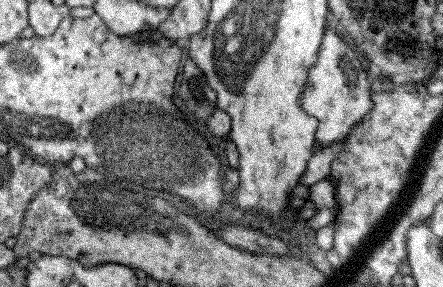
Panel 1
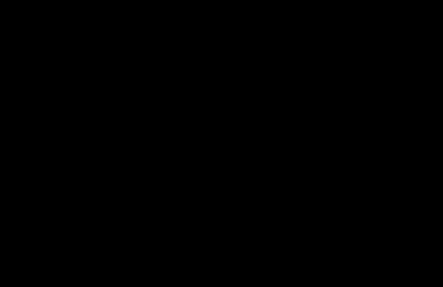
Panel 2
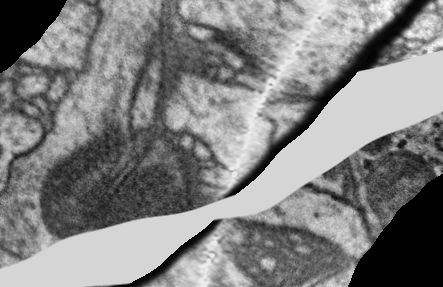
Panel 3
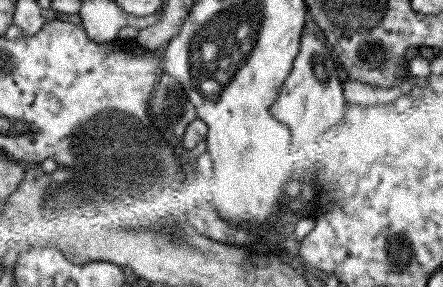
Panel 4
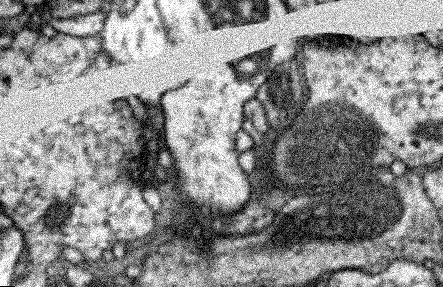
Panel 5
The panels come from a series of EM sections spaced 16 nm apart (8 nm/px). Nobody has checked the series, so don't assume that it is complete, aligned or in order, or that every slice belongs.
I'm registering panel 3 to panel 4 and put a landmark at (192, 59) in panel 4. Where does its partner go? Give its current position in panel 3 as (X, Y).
(250, 271)

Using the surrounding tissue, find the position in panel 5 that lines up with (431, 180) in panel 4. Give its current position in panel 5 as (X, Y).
(37, 149)

